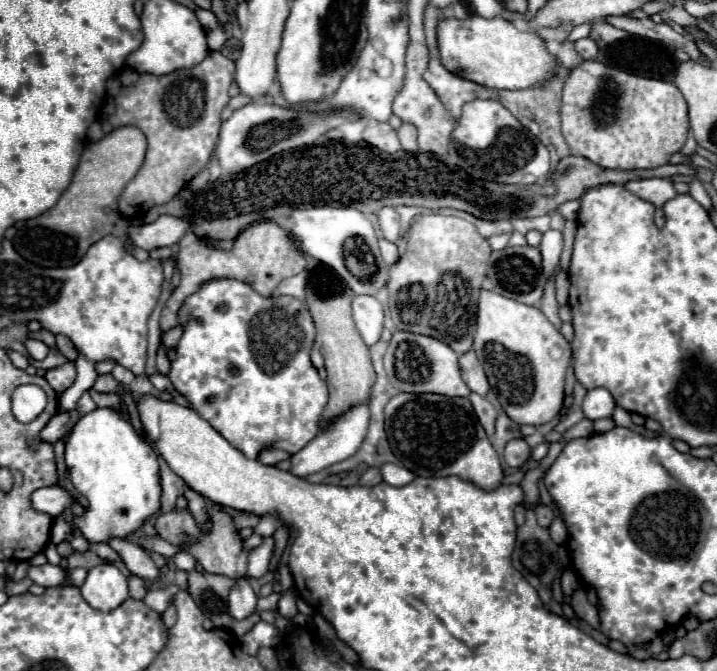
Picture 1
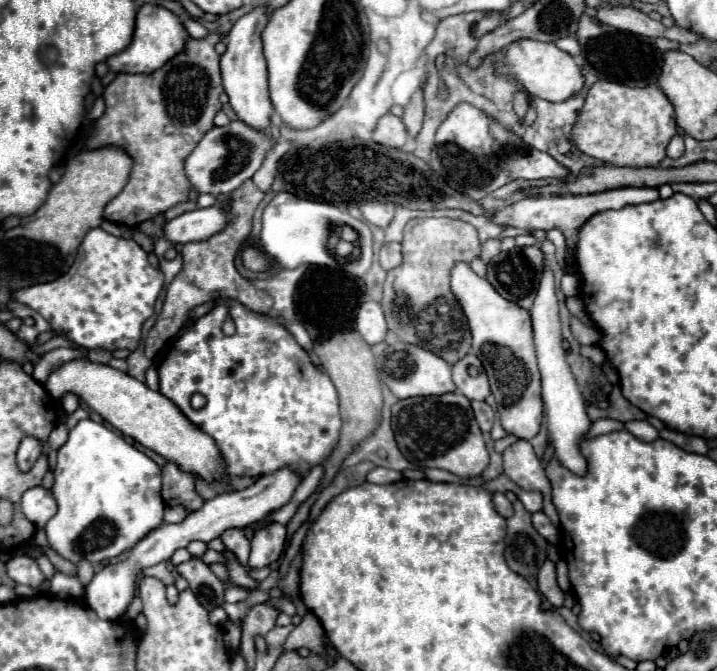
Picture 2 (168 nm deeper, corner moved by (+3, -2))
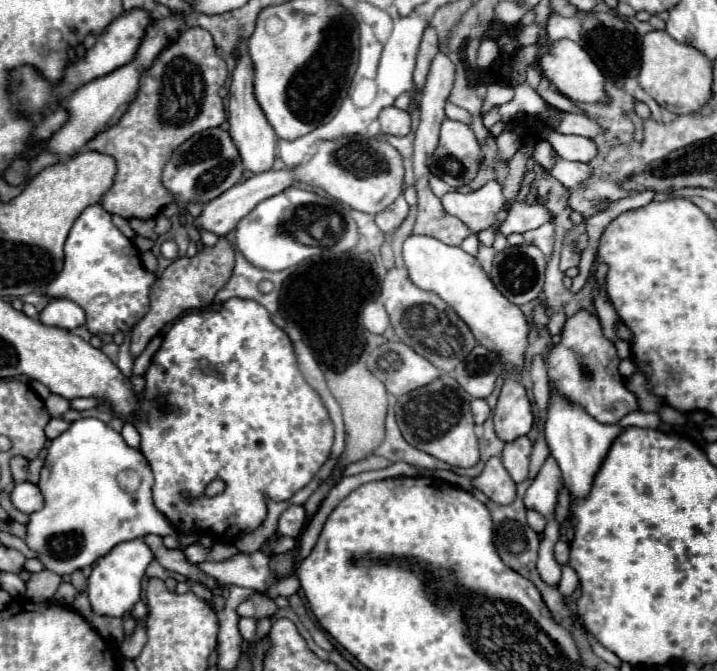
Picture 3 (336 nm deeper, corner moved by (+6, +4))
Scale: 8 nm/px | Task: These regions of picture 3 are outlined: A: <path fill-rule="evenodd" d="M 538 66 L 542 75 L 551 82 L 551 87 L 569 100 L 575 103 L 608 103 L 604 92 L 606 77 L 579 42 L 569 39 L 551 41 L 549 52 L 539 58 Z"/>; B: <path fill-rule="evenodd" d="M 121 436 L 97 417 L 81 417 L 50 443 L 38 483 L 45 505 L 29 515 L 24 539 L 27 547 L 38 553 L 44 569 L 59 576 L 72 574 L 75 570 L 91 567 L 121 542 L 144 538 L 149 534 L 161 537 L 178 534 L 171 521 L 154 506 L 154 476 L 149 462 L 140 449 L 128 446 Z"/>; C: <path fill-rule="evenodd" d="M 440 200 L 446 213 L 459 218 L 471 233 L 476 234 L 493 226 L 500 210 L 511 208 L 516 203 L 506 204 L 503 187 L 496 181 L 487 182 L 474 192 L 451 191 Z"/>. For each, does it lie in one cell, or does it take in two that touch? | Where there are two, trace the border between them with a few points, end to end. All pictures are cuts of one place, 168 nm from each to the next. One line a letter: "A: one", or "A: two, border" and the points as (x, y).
A: one
B: one
C: one

